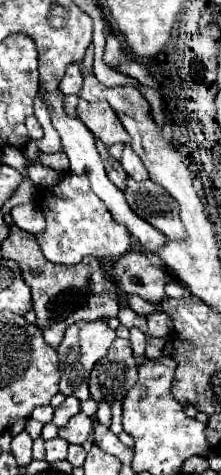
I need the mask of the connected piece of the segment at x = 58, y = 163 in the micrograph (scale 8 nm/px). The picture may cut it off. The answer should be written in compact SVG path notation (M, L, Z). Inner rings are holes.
M58 151L58 153L54 153L54 155L44 155L44 157L40 159L40 163L46 165L46 167L52 167L52 169L56 169L56 171L66 171L66 157L64 157L62 151Z

